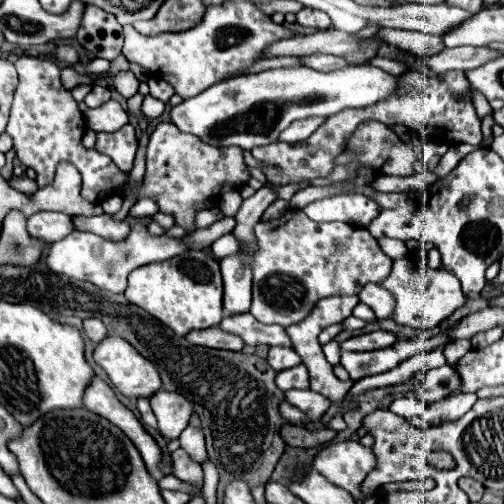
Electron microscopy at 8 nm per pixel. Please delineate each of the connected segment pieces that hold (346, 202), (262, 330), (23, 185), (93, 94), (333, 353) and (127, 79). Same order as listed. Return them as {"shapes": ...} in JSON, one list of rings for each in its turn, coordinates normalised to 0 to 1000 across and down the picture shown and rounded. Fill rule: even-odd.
{"shapes":[[[[710,383],[647,391],[603,411],[603,423],[619,438],[683,438],[710,450],[730,450],[754,419],[758,415],[746,399]]],[[[472,621],[472,625],[448,625],[437,645],[437,653],[480,669],[488,685],[579,685],[563,649],[556,645],[524,645],[500,633],[496,621]]],[[[24,351],[24,355],[16,355],[16,363],[24,367],[24,371],[32,371],[36,379],[44,379],[44,383],[52,383],[52,387],[63,387],[63,383],[71,383],[71,359],[63,359],[63,355],[56,355],[56,351]]],[[[187,165],[183,181],[171,188],[167,200],[171,200],[175,212],[198,212],[210,200],[218,200],[218,177],[206,173],[206,169],[198,169],[198,165]]],[[[655,677],[655,681],[639,685],[639,696],[647,700],[647,712],[651,712],[659,724],[675,720],[675,696],[679,696],[679,688],[675,688],[671,677]]],[[[258,139],[222,151],[228,177],[250,196],[274,183],[278,161]]]]}

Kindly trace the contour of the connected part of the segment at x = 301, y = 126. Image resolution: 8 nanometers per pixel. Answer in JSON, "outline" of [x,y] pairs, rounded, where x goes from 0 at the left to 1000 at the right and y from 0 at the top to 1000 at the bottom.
{"outline":[[[611,232],[611,236],[587,240],[563,260],[563,268],[556,268],[556,280],[567,280],[567,284],[607,280],[639,244],[643,244],[643,236],[635,236],[635,232]]]}

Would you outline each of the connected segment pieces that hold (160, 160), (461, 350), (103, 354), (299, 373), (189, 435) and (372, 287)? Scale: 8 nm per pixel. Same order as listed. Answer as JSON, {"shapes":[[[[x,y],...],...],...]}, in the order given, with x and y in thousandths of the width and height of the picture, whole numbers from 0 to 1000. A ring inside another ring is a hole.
{"shapes":[[[[313,244],[298,268],[294,312],[290,312],[290,347],[274,371],[246,367],[246,391],[302,391],[313,407],[313,419],[345,431],[349,446],[373,462],[389,458],[389,407],[413,399],[417,391],[433,399],[444,379],[484,371],[500,355],[492,327],[484,323],[484,296],[476,292],[413,292],[397,284],[385,268],[357,264],[345,244]]],[[[909,673],[909,677],[897,677],[885,685],[881,700],[885,700],[885,712],[889,712],[889,724],[905,724],[905,712],[913,712],[913,704],[921,704],[929,692],[937,692],[933,677],[929,673]]],[[[210,665],[206,677],[198,677],[187,692],[187,716],[210,736],[222,764],[246,784],[246,788],[298,788],[310,772],[321,768],[317,744],[310,728],[282,708],[246,669],[238,665]]],[[[603,722],[563,732],[548,744],[548,768],[556,776],[571,776],[571,772],[611,772],[613,740]]],[[[373,843],[365,855],[361,855],[361,863],[357,863],[357,887],[365,891],[365,895],[373,895],[373,903],[385,911],[385,915],[393,915],[393,919],[401,919],[413,903],[409,903],[409,883],[405,883],[405,859],[397,855],[397,847],[381,847],[381,843]]],[[[730,562],[730,565],[714,577],[710,593],[714,593],[718,601],[726,601],[730,609],[738,609],[742,621],[746,621],[746,629],[754,629],[754,633],[778,625],[782,589],[774,585],[770,573],[762,573],[762,569],[750,565],[750,562]]]]}

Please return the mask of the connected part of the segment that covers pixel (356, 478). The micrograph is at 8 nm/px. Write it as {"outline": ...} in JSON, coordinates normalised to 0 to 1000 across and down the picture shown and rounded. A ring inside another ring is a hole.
{"outline":[[[675,875],[639,887],[615,927],[643,942],[659,962],[687,970],[702,990],[714,990],[714,958],[746,927],[746,903],[738,887],[714,875]]]}

